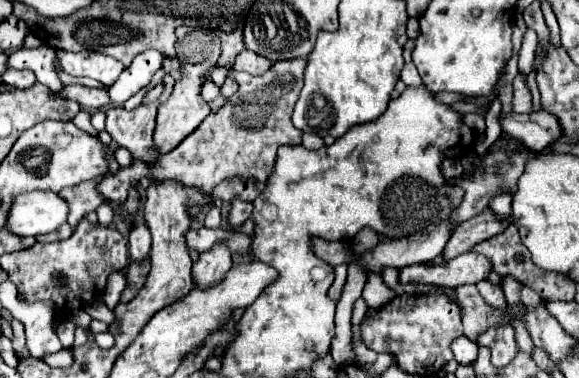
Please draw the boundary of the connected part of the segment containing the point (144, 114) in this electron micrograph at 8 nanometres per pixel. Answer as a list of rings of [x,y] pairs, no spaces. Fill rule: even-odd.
[[[168,74],[164,76],[164,84],[166,84],[166,90],[154,104],[138,106],[130,112],[124,110],[124,108],[110,108],[106,112],[106,130],[108,130],[108,134],[112,136],[112,140],[118,146],[128,148],[134,158],[140,158],[140,160],[158,158],[158,152],[152,146],[152,132],[154,132],[156,108],[170,94]]]

